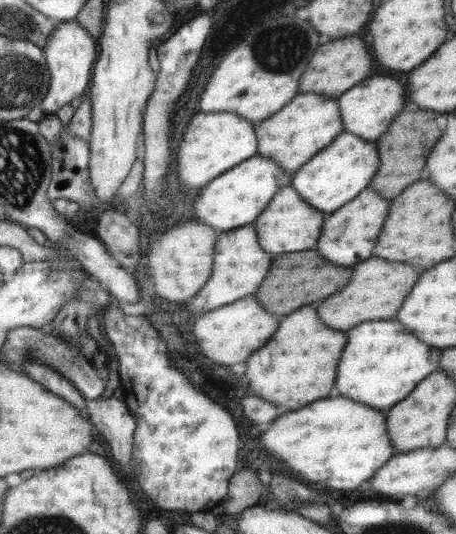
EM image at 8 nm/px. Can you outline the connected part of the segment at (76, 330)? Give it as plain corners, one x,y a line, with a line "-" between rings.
85,274
85,280
81,280
81,286
77,290
77,296
73,298
71,302
65,302
59,309
57,316
53,319
53,331
63,335
63,337
73,337
73,341
77,345
81,345
83,349
82,353
90,360
97,368
99,377
103,381
107,382
109,377
109,369
107,368
107,356
106,350
97,343
95,338
90,337
89,331
87,331
87,325
89,325
89,318
97,318
101,320
107,305
114,302
113,297
110,293
103,288
103,285
99,283
97,278
94,278
91,274

